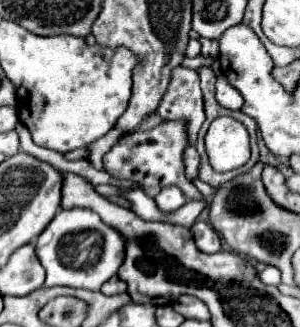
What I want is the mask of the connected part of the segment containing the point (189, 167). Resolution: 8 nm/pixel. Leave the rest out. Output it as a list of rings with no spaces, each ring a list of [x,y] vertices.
[[[187,146],[183,152],[183,164],[185,164],[185,176],[193,180],[197,176],[197,166],[199,166],[199,154],[195,146]]]

